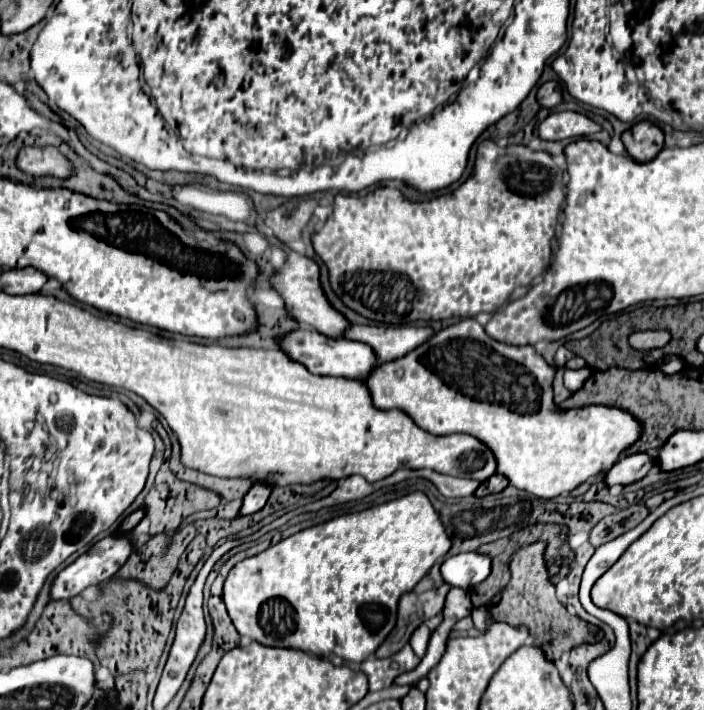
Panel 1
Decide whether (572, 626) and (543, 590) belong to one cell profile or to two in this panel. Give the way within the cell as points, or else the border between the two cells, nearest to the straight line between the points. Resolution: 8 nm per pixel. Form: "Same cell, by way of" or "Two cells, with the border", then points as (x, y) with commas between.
Same cell, by way of (555, 609)

